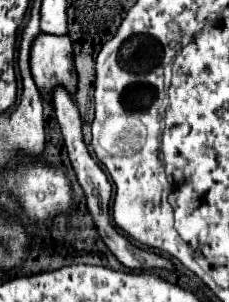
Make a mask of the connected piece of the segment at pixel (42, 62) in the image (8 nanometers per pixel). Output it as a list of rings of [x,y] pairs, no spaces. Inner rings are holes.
[[[40,33],[32,45],[32,57],[30,57],[30,67],[32,67],[32,75],[34,81],[42,93],[42,97],[52,103],[52,95],[56,91],[56,87],[64,87],[72,97],[78,91],[78,75],[74,73],[74,57],[72,57],[72,43],[70,37],[62,39],[56,35],[46,35]]]

